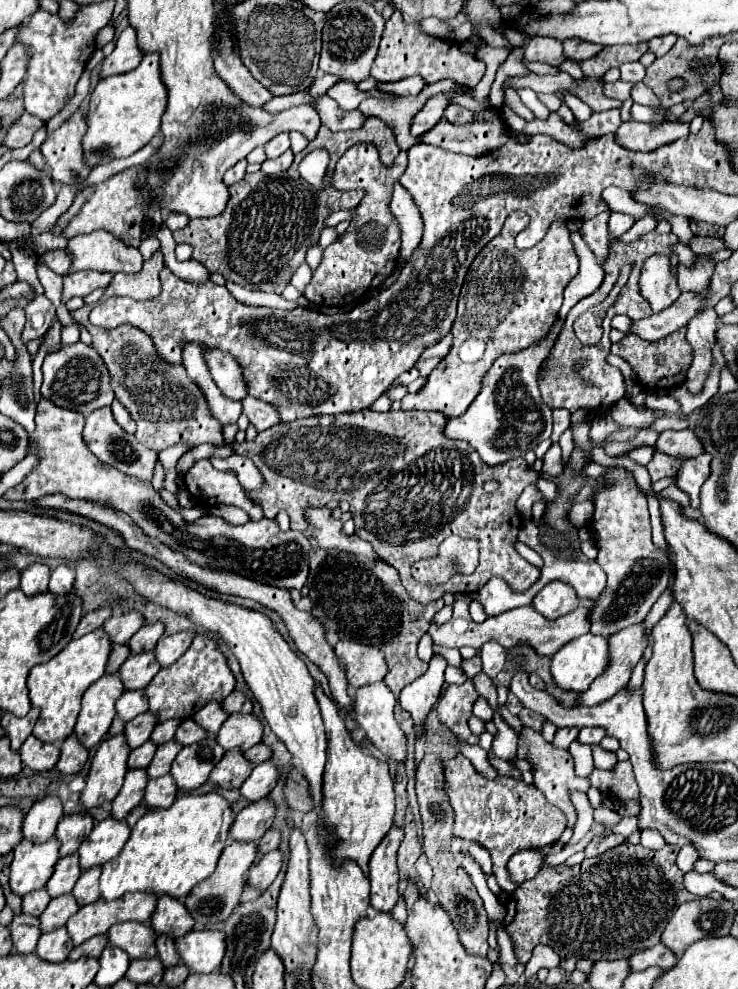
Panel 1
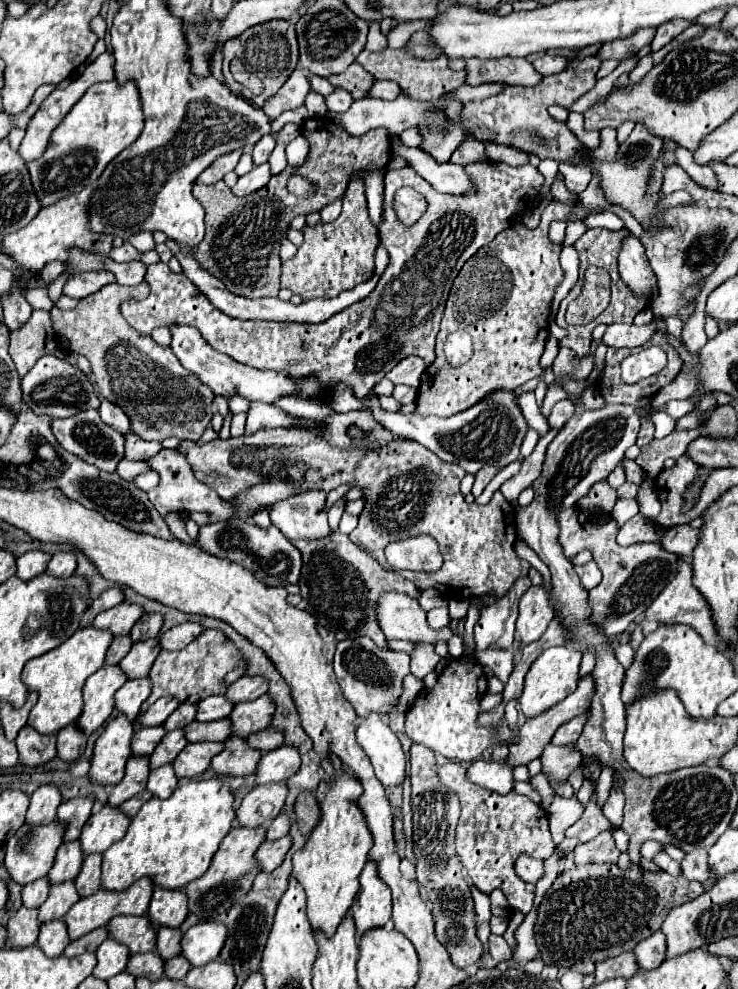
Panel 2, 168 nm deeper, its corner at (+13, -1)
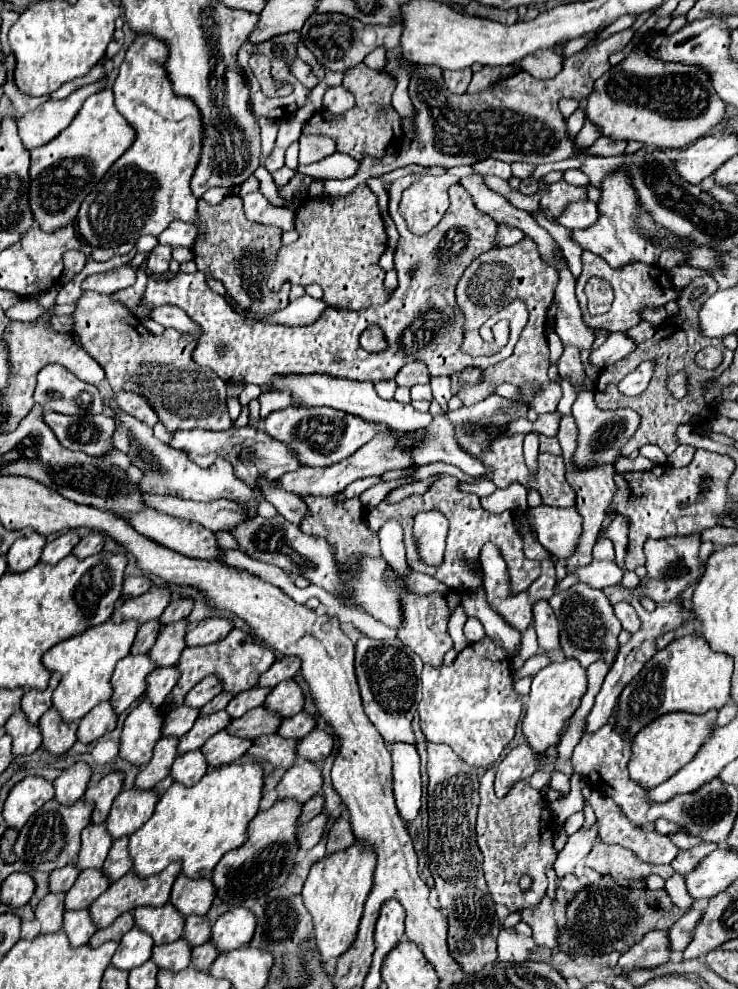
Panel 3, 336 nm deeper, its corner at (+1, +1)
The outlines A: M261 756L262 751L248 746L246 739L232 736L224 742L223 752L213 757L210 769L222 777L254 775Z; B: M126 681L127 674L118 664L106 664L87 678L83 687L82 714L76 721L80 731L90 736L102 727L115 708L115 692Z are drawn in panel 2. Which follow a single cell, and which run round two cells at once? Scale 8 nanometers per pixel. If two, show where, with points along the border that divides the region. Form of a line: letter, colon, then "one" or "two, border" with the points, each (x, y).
A: one
B: one

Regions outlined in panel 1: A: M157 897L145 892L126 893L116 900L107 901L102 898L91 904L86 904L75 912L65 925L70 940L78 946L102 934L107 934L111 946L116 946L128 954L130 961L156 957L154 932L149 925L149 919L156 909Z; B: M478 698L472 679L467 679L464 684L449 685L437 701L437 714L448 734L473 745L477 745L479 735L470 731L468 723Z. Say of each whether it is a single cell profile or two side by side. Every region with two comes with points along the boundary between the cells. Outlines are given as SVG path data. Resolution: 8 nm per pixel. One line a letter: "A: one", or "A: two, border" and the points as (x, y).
A: two, border (148, 923), (122, 921), (115, 923), (107, 933)
B: one

